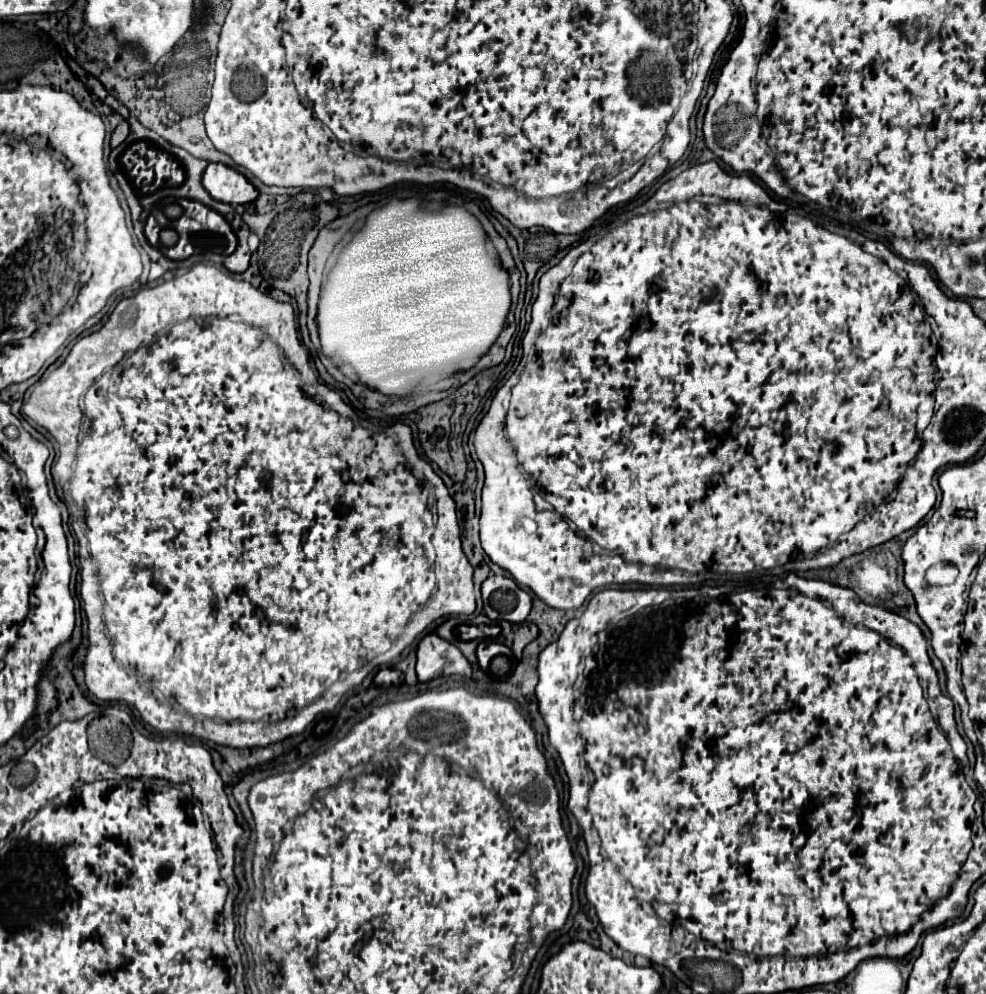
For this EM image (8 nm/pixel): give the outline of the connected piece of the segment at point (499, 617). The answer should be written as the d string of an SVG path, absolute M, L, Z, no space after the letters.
M492 575L482 583L484 615L494 621L520 623L528 617L532 597L518 587L512 577Z

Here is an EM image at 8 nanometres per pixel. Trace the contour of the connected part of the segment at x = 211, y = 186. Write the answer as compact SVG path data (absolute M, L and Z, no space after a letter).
M210 163L202 175L204 189L216 199L230 205L250 203L258 197L256 187L238 171L222 163Z

